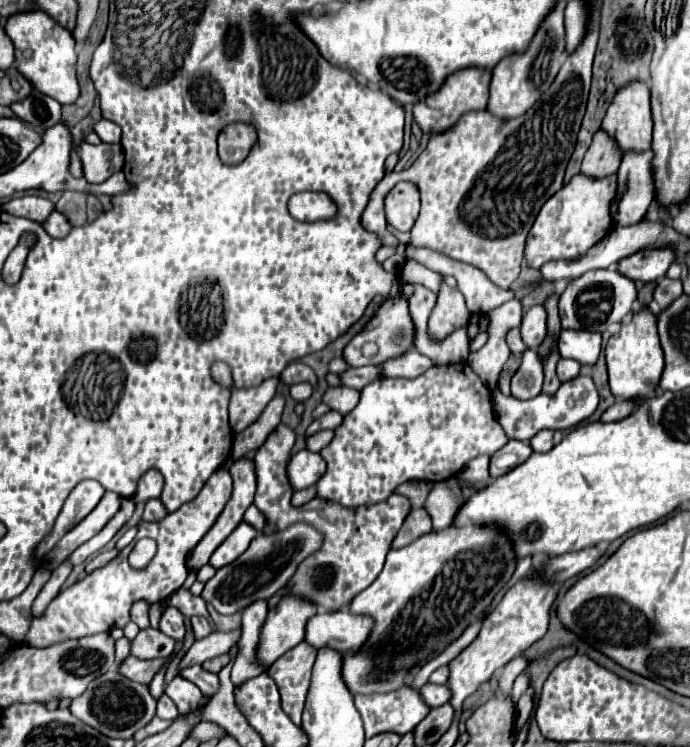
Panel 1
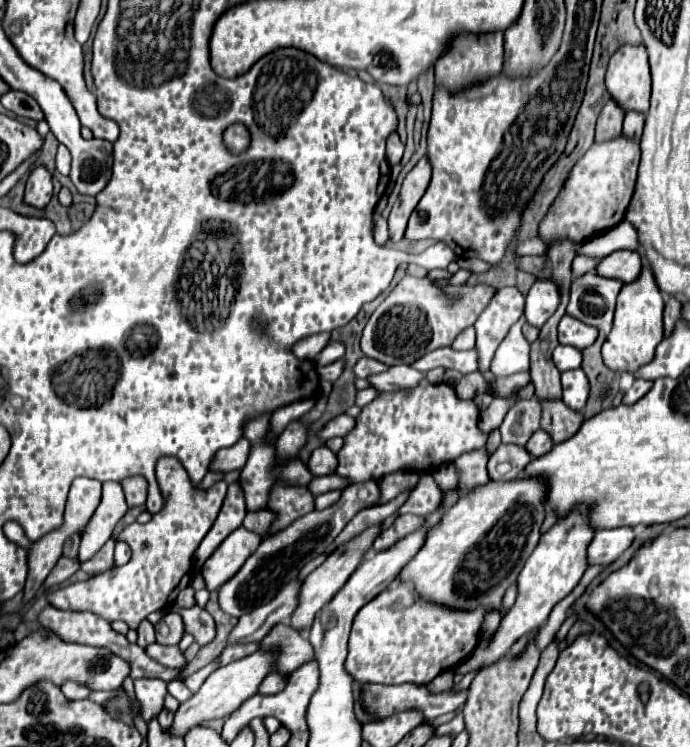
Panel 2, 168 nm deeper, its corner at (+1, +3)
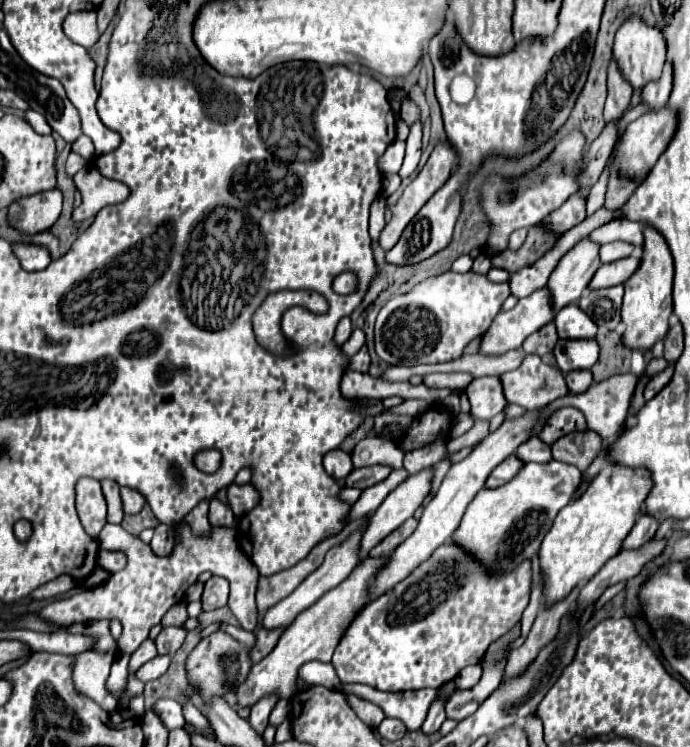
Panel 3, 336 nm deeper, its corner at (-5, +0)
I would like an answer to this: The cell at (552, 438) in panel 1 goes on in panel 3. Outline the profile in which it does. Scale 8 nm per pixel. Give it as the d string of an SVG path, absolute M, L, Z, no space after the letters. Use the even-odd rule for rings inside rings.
M533 437L515 451L515 457L521 463L531 463L531 461L533 463L547 463L547 461L551 461L551 447L545 445L541 439Z

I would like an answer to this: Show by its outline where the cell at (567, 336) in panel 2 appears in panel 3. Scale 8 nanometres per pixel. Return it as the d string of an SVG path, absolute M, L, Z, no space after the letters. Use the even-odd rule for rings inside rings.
M569 303L567 307L563 307L563 311L557 311L555 325L561 339L589 339L597 333L593 319L575 303Z

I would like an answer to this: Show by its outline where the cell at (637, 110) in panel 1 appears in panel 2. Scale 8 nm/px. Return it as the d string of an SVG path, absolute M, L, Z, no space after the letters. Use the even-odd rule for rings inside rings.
M623 46L617 54L611 56L607 78L607 90L623 112L641 112L649 110L651 94L651 74L647 62L645 46Z

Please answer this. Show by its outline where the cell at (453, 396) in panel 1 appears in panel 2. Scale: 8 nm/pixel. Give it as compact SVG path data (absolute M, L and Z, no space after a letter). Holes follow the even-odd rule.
M427 378L411 388L409 392L383 392L367 406L361 408L355 418L355 428L343 438L345 444L341 452L337 452L337 470L335 474L349 480L349 484L375 480L379 482L383 476L409 470L409 472L435 472L443 464L457 460L465 452L473 452L485 446L489 434L479 428L479 408L475 400L463 400L457 396L455 386L451 384L431 384Z

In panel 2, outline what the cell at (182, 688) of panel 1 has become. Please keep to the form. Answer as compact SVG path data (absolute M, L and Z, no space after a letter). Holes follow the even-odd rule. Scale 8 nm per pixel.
M171 680L171 682L167 684L167 690L169 690L179 702L185 702L185 700L189 700L189 698L193 696L193 692L183 684L183 680Z

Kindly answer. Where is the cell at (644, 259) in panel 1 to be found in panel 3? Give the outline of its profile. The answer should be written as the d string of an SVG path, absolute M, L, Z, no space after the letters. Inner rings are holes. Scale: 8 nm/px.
M625 257L607 265L601 265L597 269L597 273L593 275L589 289L603 289L603 287L613 287L613 285L621 285L625 283L639 267L639 259L637 257Z

